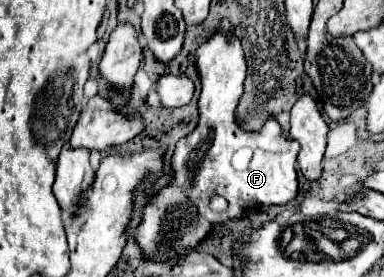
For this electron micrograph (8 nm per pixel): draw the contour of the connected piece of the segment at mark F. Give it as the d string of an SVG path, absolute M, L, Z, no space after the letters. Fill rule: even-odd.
M223 21L219 31L195 55L202 86L197 103L199 123L187 137L179 139L171 159L171 183L147 199L141 223L133 233L147 261L181 257L189 249L195 249L211 233L215 223L235 219L259 205L289 203L299 193L295 171L299 143L289 141L275 119L267 121L257 133L247 133L236 122L235 109L245 77L245 55L231 25ZM215 193L229 201L225 213L213 213L209 209L209 197Z

